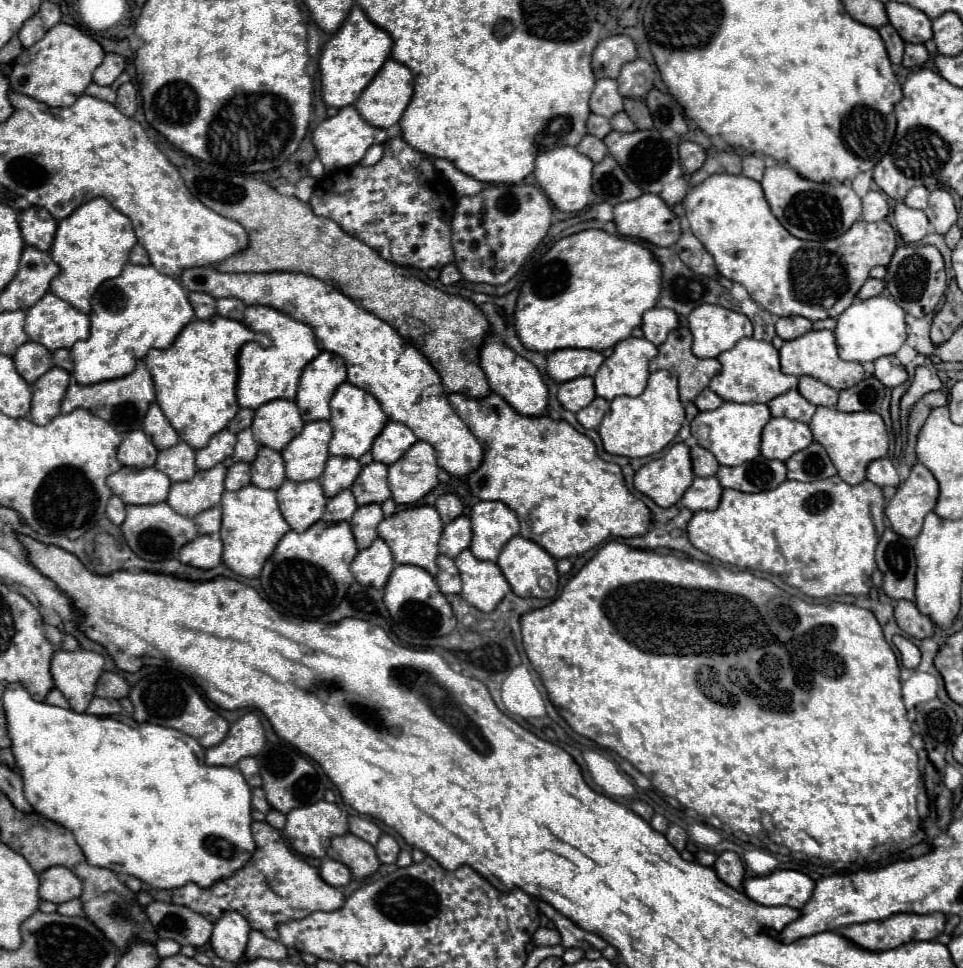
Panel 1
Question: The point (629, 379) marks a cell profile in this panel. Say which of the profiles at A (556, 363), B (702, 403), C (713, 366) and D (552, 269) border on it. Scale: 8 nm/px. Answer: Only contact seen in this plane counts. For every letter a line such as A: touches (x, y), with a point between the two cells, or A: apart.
A: touches (598, 367)
B: apart
C: touches (652, 359)
D: touches (621, 340)

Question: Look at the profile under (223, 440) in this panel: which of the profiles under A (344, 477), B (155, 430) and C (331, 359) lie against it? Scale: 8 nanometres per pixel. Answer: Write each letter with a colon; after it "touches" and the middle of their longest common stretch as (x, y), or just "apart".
A: apart
B: apart
C: apart

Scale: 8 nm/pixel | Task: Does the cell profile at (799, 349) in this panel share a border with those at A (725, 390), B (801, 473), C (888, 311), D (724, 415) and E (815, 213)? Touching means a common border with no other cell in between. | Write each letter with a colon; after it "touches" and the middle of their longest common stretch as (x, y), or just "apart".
A: touches (781, 370)
B: apart
C: touches (838, 353)
D: apart
E: apart

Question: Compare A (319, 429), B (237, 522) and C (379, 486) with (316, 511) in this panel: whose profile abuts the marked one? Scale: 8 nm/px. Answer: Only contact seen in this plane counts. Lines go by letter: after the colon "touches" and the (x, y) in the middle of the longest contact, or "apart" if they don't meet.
A: touches (303, 480)
B: touches (281, 512)
C: apart

